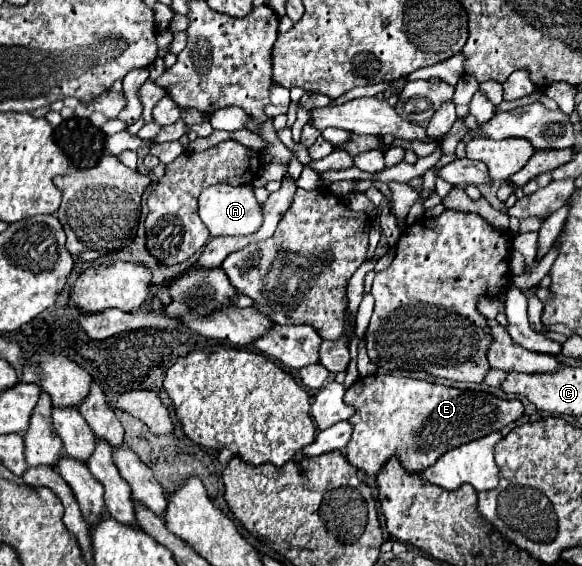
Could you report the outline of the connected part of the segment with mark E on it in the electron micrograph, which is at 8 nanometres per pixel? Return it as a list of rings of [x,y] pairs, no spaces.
[[[393,374],[359,378],[345,392],[345,400],[355,406],[355,414],[349,420],[353,424],[353,436],[345,456],[369,476],[375,476],[391,456],[397,456],[407,472],[423,472],[447,450],[499,432],[503,426],[521,418],[525,410],[517,398],[503,400],[489,392],[459,390]]]

